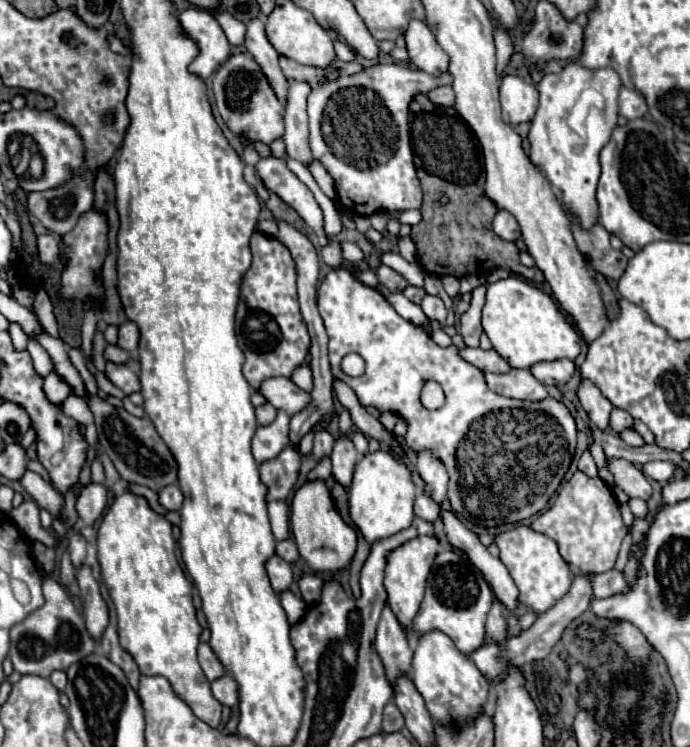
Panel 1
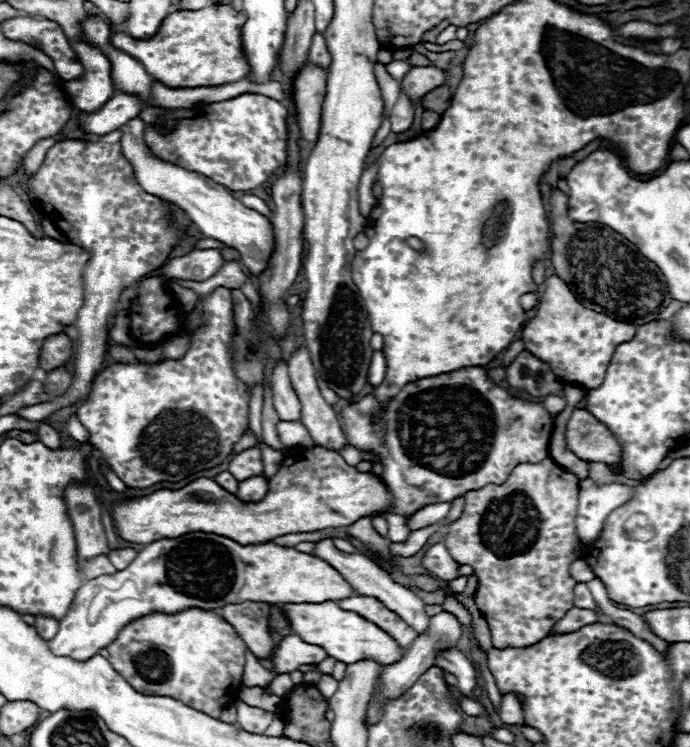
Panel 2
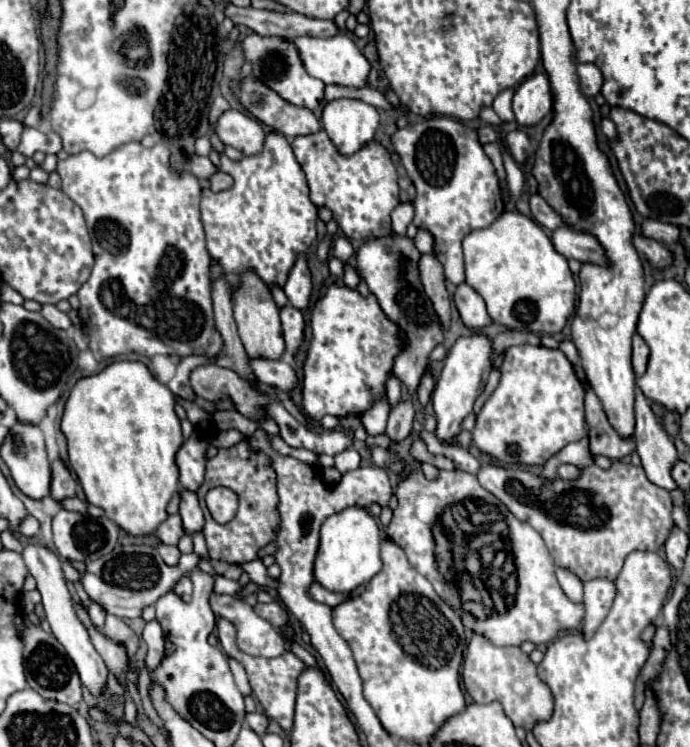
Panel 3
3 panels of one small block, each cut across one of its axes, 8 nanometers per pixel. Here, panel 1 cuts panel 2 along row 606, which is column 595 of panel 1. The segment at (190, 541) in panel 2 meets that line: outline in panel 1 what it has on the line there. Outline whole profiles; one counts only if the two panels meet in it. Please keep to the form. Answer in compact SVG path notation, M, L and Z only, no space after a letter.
M568 62L562 72L558 74L544 74L544 78L538 82L540 92L540 106L532 120L530 128L530 160L542 170L542 174L548 178L548 182L564 192L564 204L570 212L578 216L578 222L582 228L590 228L598 222L598 202L596 202L596 184L600 178L600 162L598 154L602 146L610 140L612 130L616 128L618 118L618 92L622 88L620 76L612 68L600 68L600 70L588 70L580 62Z

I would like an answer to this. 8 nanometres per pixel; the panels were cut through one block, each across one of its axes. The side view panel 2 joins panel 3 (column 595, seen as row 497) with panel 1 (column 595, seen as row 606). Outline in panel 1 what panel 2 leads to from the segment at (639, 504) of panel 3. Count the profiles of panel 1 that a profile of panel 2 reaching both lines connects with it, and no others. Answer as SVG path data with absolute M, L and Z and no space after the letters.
M576 472L558 492L550 510L538 514L532 522L536 532L550 536L566 562L582 572L606 572L612 570L620 552L620 544L628 534L626 524L622 522L618 502L610 488L600 478L588 478L582 472Z

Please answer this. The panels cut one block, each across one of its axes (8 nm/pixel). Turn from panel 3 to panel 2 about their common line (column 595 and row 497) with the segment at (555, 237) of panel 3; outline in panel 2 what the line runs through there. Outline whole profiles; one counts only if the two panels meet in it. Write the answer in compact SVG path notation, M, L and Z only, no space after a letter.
M252 476L238 484L236 496L242 502L256 502L256 500L262 500L262 496L266 496L266 492L268 492L268 480L264 476Z

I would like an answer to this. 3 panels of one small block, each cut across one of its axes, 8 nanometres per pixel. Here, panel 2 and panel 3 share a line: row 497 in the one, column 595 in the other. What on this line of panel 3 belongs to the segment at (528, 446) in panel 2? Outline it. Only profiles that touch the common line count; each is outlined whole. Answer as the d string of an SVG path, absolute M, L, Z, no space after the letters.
M586 388L586 424L588 424L588 440L590 440L590 456L606 456L610 460L622 460L634 450L634 440L622 440L614 428L608 424L608 418L602 410L602 404L592 388Z

